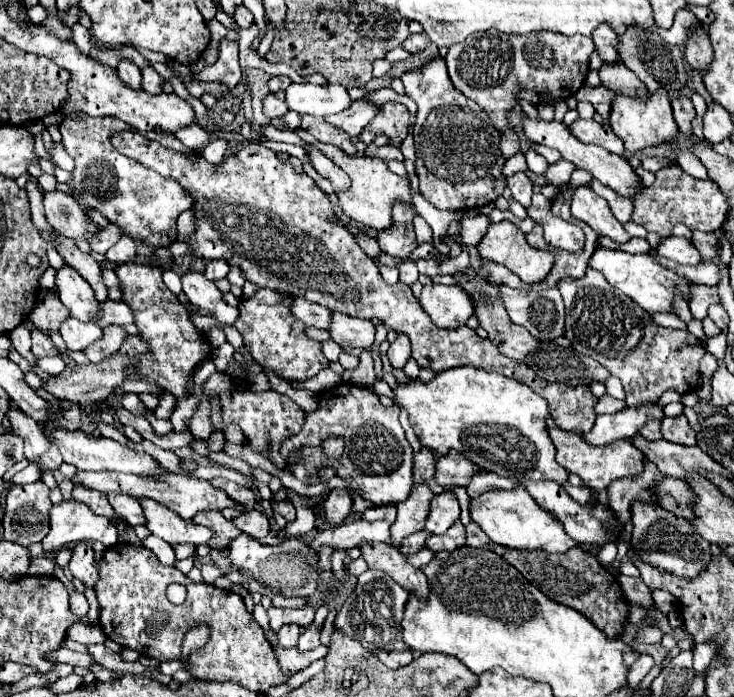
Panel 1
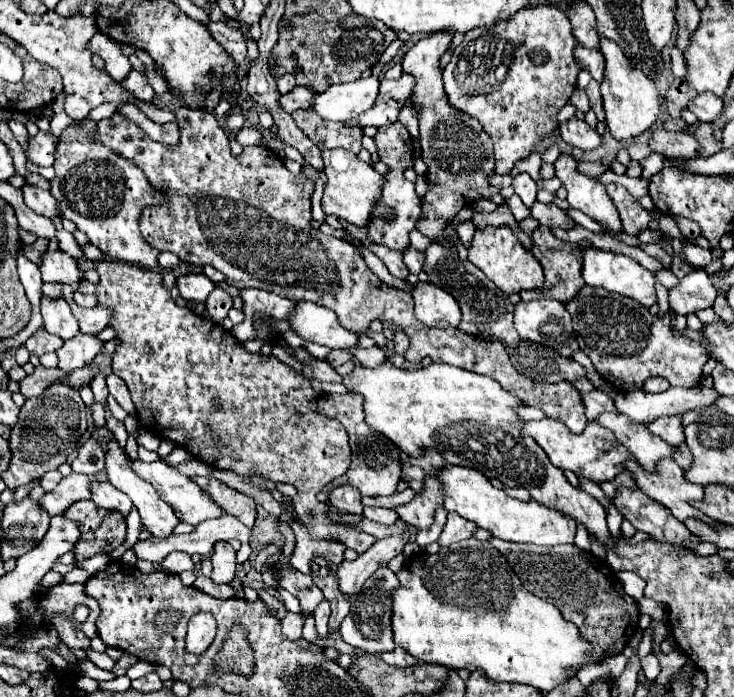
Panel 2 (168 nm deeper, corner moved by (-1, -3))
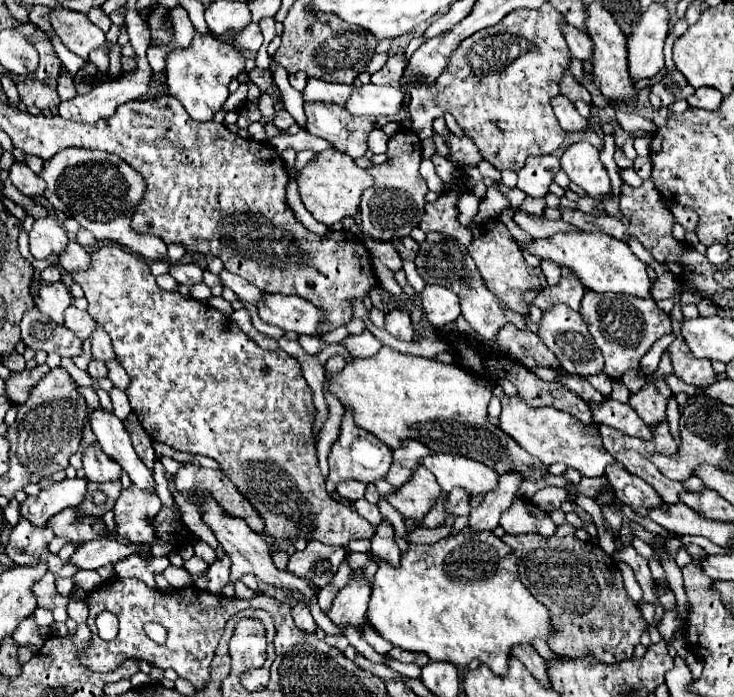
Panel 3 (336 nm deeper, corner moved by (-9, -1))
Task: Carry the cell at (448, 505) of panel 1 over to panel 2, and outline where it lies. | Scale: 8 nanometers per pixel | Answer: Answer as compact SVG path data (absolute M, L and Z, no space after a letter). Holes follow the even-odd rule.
M426 477L424 489L416 493L416 497L404 505L396 507L396 513L402 521L416 529L428 529L430 521L434 521L434 509L442 505L442 489L438 481Z

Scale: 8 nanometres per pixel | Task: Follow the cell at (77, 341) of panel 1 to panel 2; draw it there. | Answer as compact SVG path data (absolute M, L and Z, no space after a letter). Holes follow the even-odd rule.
M42 297L42 317L44 329L52 335L62 337L64 341L78 333L78 321L74 319L70 305L64 301L64 297L58 299Z

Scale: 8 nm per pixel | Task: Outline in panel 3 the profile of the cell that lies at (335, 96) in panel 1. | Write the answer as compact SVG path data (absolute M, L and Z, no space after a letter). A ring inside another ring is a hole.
M374 83L360 85L352 91L350 99L344 103L350 115L396 115L402 109L402 93L398 87L382 87Z

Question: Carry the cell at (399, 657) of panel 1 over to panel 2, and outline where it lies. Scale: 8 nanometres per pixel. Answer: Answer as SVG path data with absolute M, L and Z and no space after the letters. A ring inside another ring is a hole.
M394 649L390 653L380 653L380 659L386 661L388 665L394 665L394 667L412 667L412 665L418 665L418 659L416 657L410 657L410 653L406 653L404 649Z

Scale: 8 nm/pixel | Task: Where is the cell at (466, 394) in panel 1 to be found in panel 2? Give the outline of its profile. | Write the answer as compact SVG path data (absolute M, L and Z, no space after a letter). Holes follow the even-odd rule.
M384 361L374 369L356 365L352 373L342 377L342 383L350 393L364 397L366 425L388 437L402 453L418 457L422 449L434 449L448 465L478 469L486 477L502 481L506 487L528 489L540 505L572 517L606 547L614 547L602 505L594 497L572 487L564 473L538 449L534 439L520 435L520 421L512 411L520 401L506 393L492 377L474 375L446 363L432 363L408 371Z

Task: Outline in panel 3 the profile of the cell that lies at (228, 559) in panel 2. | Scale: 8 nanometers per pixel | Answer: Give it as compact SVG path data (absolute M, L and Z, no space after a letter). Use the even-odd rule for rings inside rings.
M224 553L214 565L208 567L206 575L210 579L208 581L208 591L218 595L224 589L224 585L230 581L230 557Z

